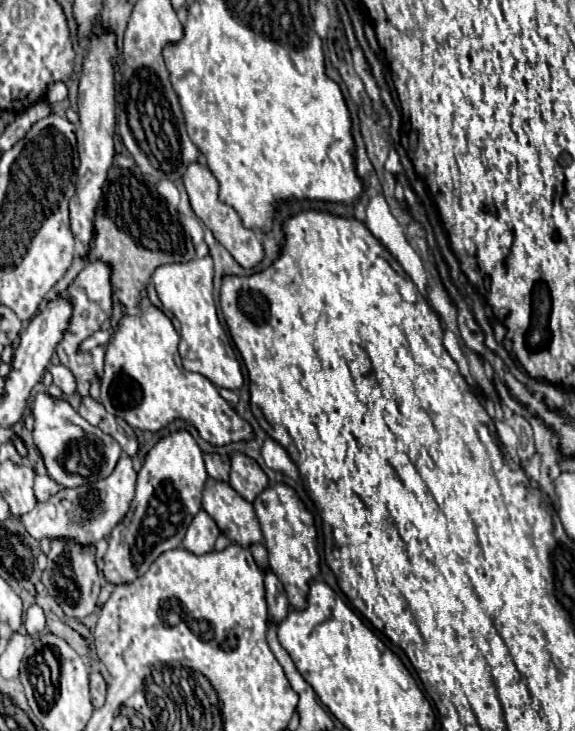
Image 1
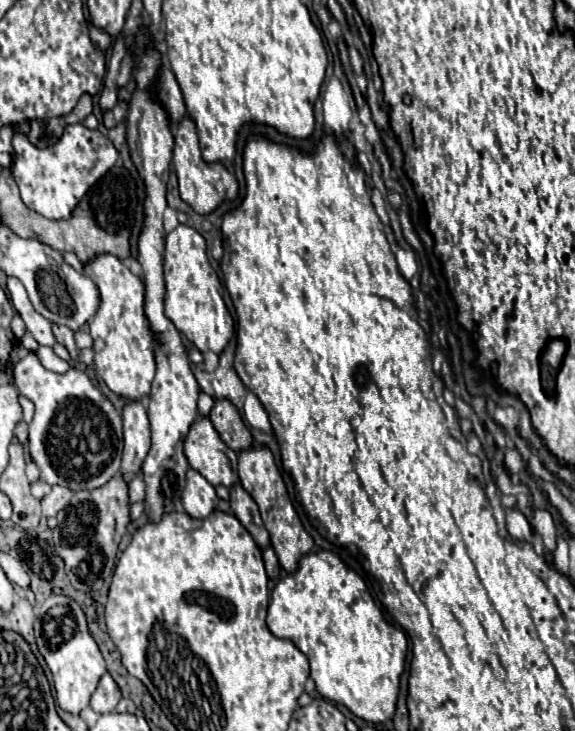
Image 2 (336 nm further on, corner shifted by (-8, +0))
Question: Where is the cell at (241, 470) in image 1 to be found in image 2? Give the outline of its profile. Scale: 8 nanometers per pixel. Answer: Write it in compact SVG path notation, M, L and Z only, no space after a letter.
M216 401L210 411L210 421L218 431L220 439L236 453L248 451L252 447L252 435L246 429L238 409L230 401Z

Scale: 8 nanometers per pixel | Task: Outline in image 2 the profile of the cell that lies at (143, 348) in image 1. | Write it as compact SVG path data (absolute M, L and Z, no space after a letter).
M64 253L64 261L74 269L90 275L100 289L100 309L90 321L90 335L94 337L94 363L98 377L112 393L128 401L142 401L150 395L156 373L156 335L144 313L144 283L130 273L130 269L114 255L98 255L90 263L80 263L74 253Z

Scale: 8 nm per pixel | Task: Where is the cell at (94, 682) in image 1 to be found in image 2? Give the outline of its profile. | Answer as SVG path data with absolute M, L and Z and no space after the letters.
M106 673L106 675L100 679L98 689L96 689L94 695L92 695L90 707L92 707L96 713L104 715L104 713L114 711L114 707L118 705L120 699L122 699L122 695L120 695L120 689L118 689L116 681L110 677L110 673Z

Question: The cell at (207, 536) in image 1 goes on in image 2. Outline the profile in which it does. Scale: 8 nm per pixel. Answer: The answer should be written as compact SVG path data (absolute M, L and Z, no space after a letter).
M190 469L186 477L186 489L182 493L184 511L194 519L204 519L216 509L218 501L220 499L216 495L216 489L200 473Z

